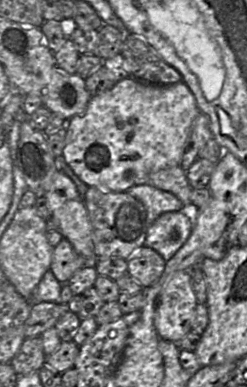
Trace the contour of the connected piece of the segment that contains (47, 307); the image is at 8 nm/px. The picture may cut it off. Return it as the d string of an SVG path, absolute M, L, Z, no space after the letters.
M40 302L32 304L31 313L25 322L25 337L40 337L41 334L55 327L58 319L69 309L68 304L55 302Z

